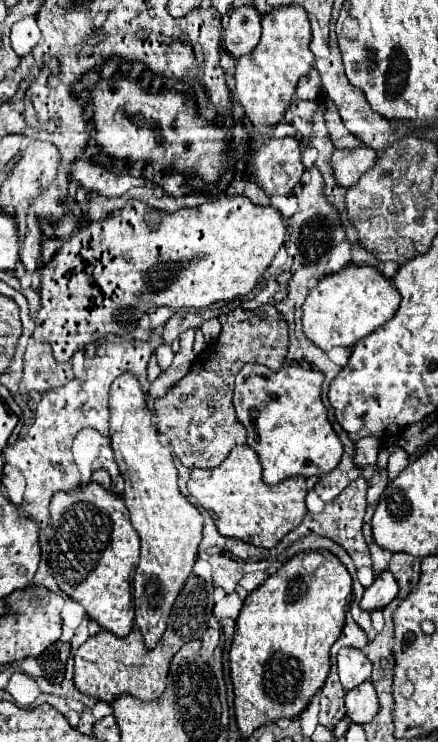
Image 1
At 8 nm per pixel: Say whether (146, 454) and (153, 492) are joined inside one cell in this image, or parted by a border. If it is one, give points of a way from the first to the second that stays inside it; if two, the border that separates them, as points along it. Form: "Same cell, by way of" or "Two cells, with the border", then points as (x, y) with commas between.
Same cell, by way of (145, 473)

